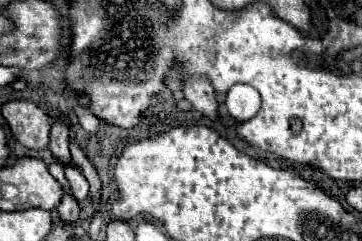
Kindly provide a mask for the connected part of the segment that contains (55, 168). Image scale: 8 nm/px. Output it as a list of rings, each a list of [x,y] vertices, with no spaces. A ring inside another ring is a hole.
[[[55,162],[48,166],[51,175],[62,185],[65,192],[72,195],[71,187],[64,175],[64,169],[61,163]]]

